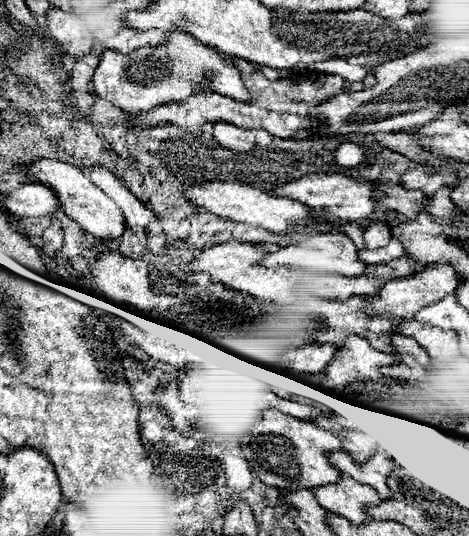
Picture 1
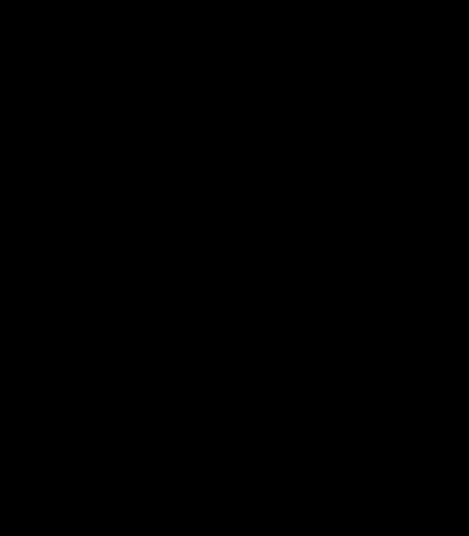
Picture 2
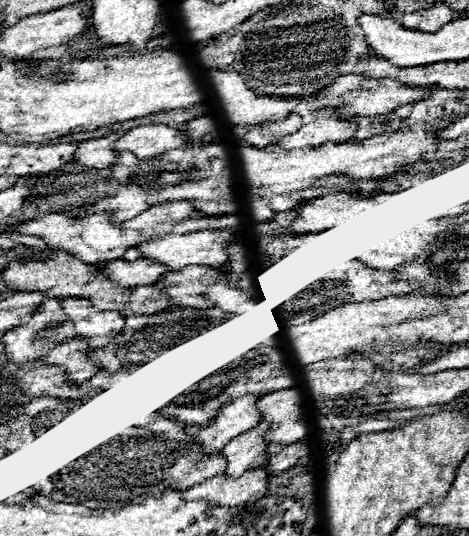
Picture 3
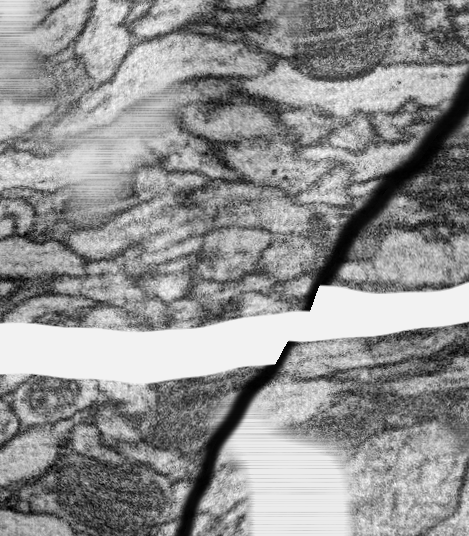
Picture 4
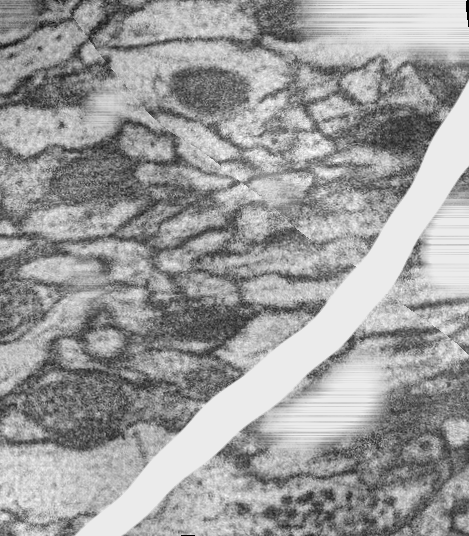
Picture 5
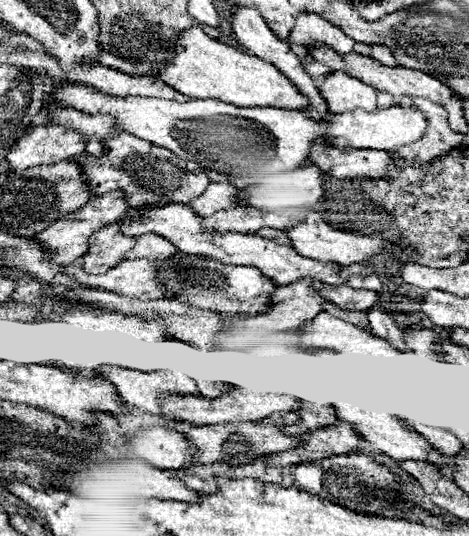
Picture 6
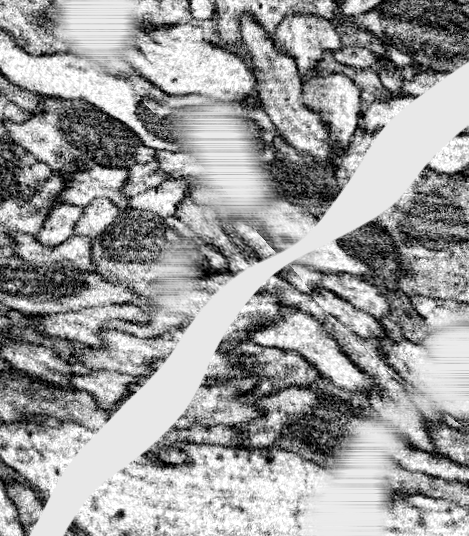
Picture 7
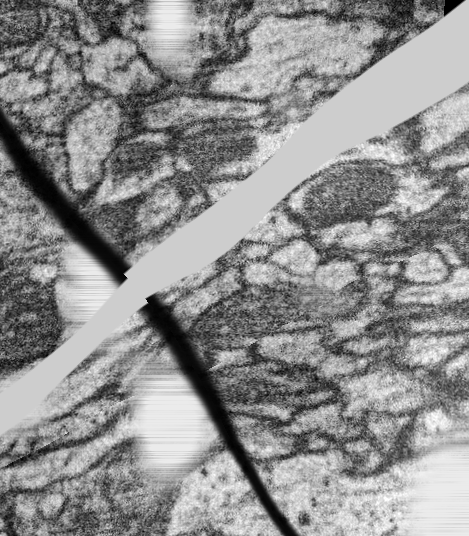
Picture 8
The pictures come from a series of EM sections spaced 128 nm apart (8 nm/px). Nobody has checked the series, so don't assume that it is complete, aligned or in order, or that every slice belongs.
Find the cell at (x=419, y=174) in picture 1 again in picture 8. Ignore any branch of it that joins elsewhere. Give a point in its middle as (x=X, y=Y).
(x=302, y=257)

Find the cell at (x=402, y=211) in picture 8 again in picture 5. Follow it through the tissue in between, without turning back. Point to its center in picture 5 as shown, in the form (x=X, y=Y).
(x=276, y=122)

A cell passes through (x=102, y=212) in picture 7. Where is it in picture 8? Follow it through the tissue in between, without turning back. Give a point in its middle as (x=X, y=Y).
(x=339, y=275)

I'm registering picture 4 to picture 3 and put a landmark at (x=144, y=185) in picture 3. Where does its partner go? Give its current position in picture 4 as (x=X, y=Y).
(x=140, y=190)

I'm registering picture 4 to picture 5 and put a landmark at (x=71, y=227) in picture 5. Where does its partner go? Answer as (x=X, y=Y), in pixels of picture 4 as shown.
(x=95, y=258)

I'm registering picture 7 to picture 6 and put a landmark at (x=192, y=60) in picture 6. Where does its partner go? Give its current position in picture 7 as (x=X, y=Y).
(x=197, y=61)

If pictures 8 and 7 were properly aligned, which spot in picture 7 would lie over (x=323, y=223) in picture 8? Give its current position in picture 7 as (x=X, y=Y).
(x=95, y=158)

